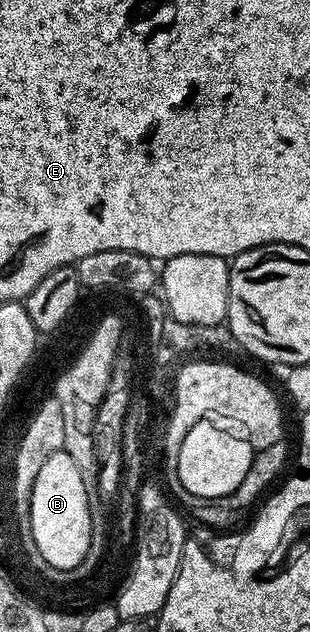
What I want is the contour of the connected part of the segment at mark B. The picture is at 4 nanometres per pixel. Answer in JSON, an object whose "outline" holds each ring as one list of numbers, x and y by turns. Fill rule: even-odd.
{"outline":[[64,450,46,457,46,465,34,480,30,497,30,525,34,531,34,545,56,570,74,570,83,562,91,541,90,505,87,504,88,490,82,473,74,460]]}

